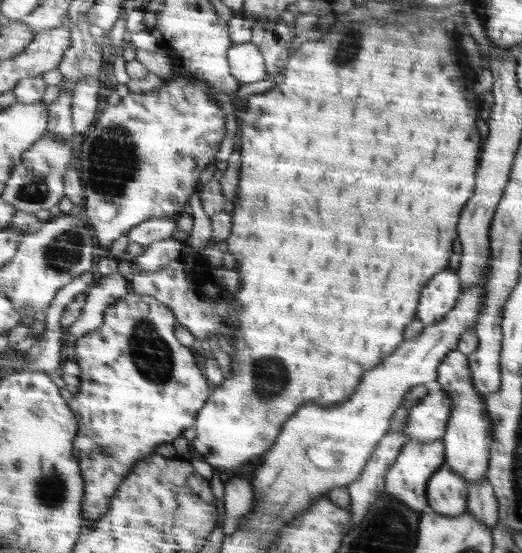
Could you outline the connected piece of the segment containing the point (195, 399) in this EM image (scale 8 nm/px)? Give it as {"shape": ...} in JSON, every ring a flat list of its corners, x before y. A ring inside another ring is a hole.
{"shape":[[129,288,125,296,103,311,103,324,99,328,75,341,75,362,81,367,78,377,81,385,69,400,69,408,77,417,78,425,73,456,79,463,85,482,83,486,87,489,83,499,85,526,93,526,97,518,103,517,112,496,136,463,153,455,160,445,173,444,173,440,181,439,185,431,194,426,199,411,210,398,207,379,197,367,191,348,185,347,176,338,177,323,176,315,167,304,159,302,155,296,137,293]]}

